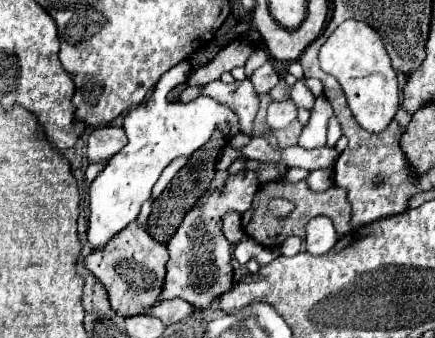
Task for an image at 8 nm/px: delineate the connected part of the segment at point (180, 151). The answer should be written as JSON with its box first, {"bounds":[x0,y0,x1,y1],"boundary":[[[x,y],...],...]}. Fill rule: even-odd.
{"bounds":[88,61,240,247],"boundary":[[[182,61],[170,71],[166,71],[156,83],[154,93],[148,101],[140,103],[132,109],[124,119],[124,129],[128,135],[128,145],[122,147],[108,163],[108,167],[92,181],[90,185],[90,225],[88,225],[88,241],[94,247],[104,247],[108,239],[112,239],[118,231],[122,231],[128,223],[132,223],[142,203],[150,197],[154,183],[158,181],[164,167],[180,157],[190,157],[196,149],[200,149],[212,133],[218,129],[224,137],[232,139],[240,133],[238,115],[226,107],[224,103],[212,97],[198,97],[190,103],[170,103],[166,95],[172,87],[186,81],[188,63]]]}

